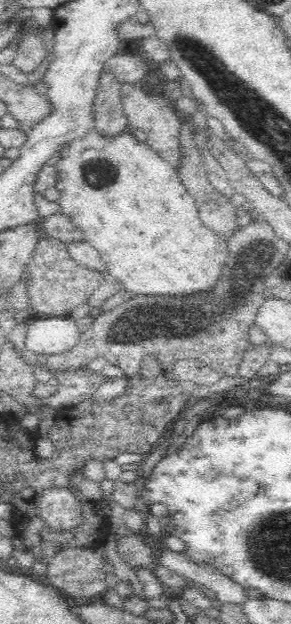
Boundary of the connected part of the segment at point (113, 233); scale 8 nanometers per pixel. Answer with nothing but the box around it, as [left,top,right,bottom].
[55,127,227,296]

